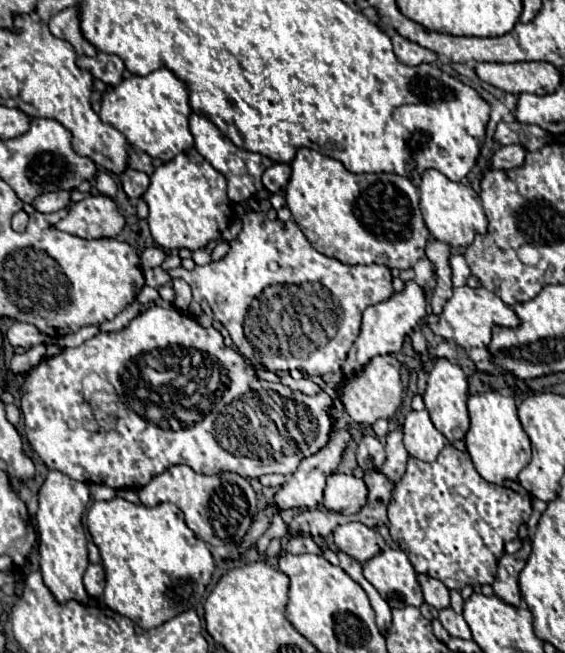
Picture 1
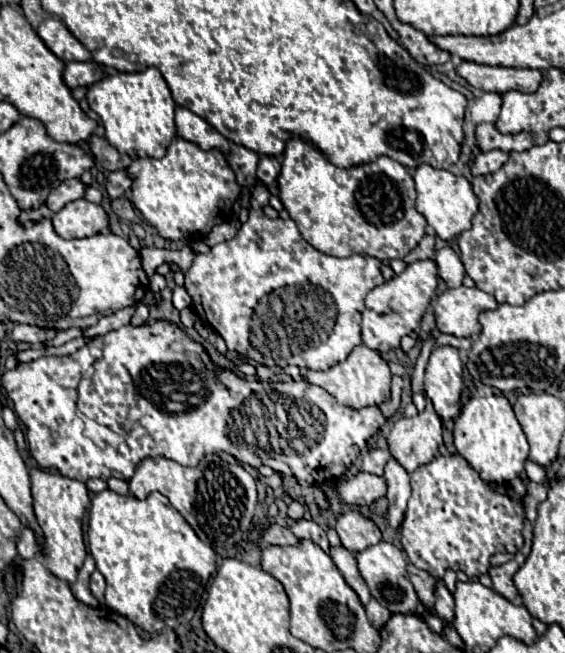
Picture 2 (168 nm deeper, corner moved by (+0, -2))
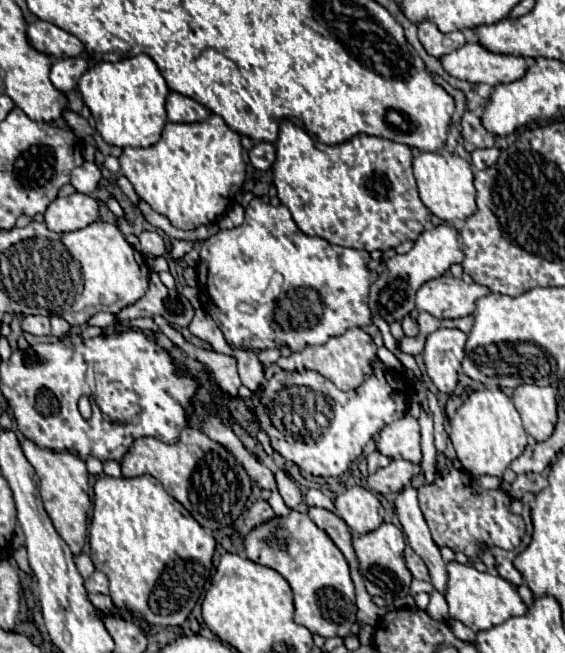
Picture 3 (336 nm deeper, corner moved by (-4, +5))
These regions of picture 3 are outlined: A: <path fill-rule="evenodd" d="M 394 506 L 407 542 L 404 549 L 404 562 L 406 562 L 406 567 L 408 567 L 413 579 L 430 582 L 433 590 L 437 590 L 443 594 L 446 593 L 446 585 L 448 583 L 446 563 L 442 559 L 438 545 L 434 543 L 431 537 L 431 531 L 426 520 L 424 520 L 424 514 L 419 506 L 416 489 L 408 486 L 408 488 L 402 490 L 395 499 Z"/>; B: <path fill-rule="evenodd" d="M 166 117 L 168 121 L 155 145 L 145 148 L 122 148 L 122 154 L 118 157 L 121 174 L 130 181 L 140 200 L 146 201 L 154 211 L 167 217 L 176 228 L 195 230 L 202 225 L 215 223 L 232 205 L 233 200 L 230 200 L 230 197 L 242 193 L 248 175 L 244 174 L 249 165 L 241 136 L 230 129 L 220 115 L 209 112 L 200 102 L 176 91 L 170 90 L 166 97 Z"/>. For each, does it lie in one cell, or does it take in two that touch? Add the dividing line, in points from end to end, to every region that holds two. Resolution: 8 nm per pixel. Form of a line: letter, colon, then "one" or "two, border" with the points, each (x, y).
A: two, border (407, 544), (424, 563), (430, 581)
B: two, border (209, 112), (208, 116), (203, 120), (192, 122), (168, 121)

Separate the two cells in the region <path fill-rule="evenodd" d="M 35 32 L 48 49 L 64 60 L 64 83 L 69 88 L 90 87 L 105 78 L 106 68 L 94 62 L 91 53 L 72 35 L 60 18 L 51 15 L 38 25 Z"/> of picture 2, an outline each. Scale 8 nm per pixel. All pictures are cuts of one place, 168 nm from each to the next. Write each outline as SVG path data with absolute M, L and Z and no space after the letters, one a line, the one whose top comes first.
M55 15L41 22L35 32L42 38L48 49L64 60L64 63L93 60L91 53L72 35L64 21Z
M93 60L90 61L70 61L65 63L64 67L64 83L69 88L90 87L96 84L96 81L102 80L107 74L106 68L97 64Z

